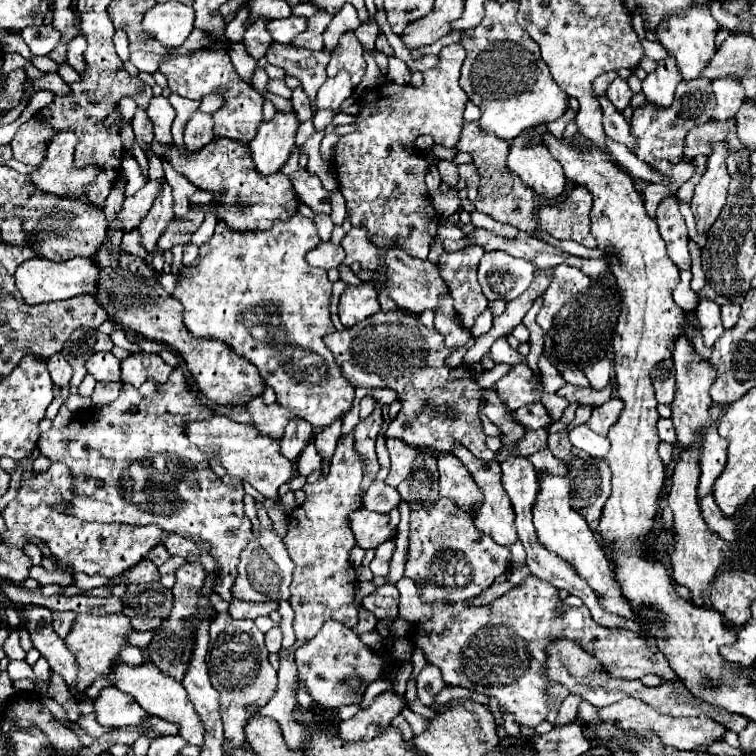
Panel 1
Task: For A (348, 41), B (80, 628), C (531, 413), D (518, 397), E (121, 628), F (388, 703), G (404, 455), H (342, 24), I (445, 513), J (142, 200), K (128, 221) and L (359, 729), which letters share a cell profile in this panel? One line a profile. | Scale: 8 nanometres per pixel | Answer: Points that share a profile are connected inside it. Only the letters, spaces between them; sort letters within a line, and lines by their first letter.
A
B E
C
D
F L
G
H
I
J K

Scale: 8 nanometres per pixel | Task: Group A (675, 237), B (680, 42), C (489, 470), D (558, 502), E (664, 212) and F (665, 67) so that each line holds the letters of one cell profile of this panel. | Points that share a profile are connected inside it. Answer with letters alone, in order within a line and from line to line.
A E
B
C
D
F

